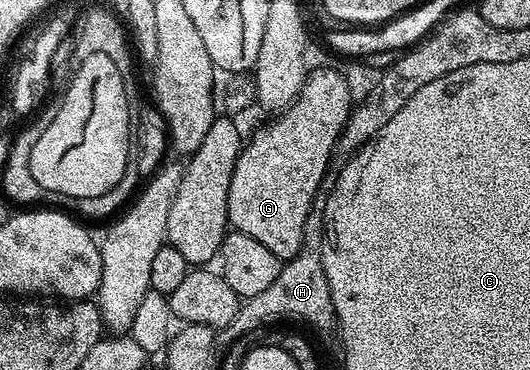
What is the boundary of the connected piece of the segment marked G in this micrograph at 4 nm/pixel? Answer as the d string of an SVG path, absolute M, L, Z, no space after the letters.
M334 67L313 70L293 105L277 114L271 120L274 122L264 126L251 141L249 138L242 146L242 154L236 159L232 183L228 187L229 224L237 232L252 235L252 239L264 243L264 247L268 247L268 251L272 251L272 255L279 257L283 263L291 261L304 247L306 220L316 205L314 196L326 177L326 168L331 168L334 145L350 118L351 108L352 98L343 72L334 70Z

